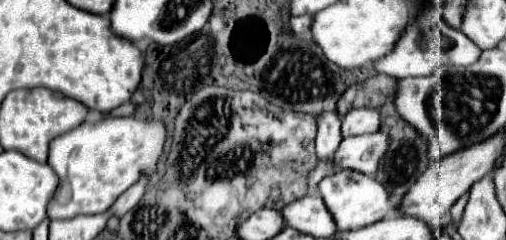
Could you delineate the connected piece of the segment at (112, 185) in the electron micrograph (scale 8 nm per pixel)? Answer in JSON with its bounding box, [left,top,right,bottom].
[47,116,165,220]

